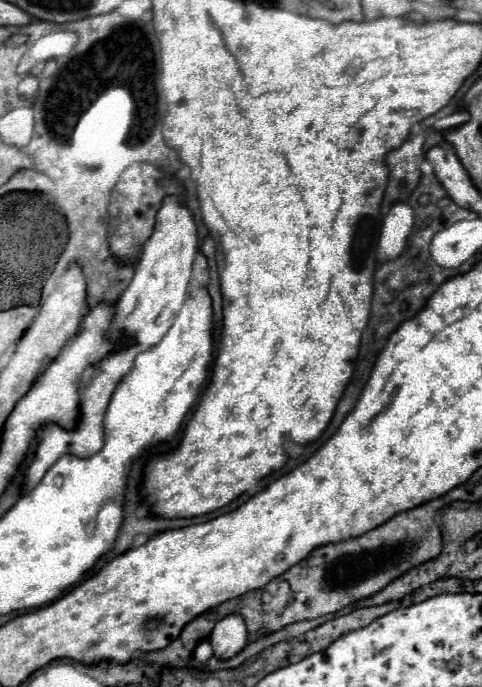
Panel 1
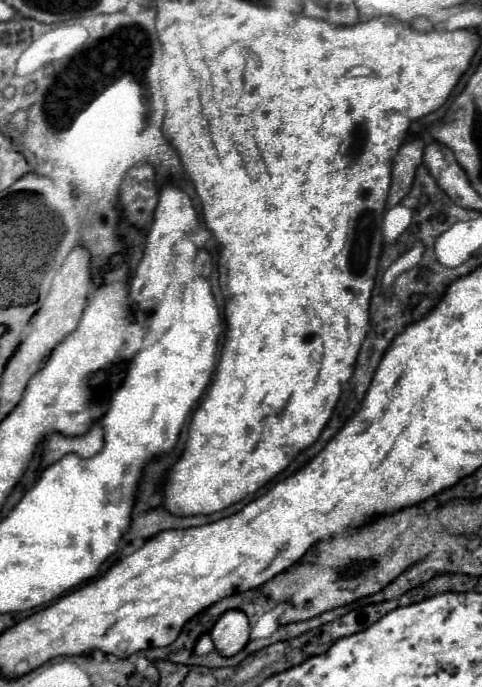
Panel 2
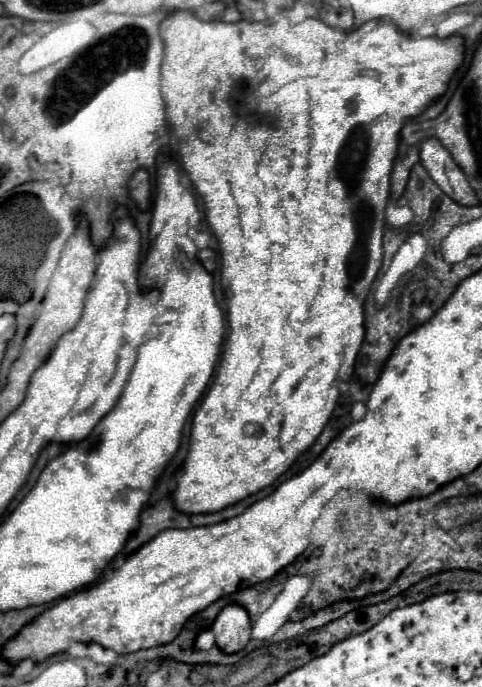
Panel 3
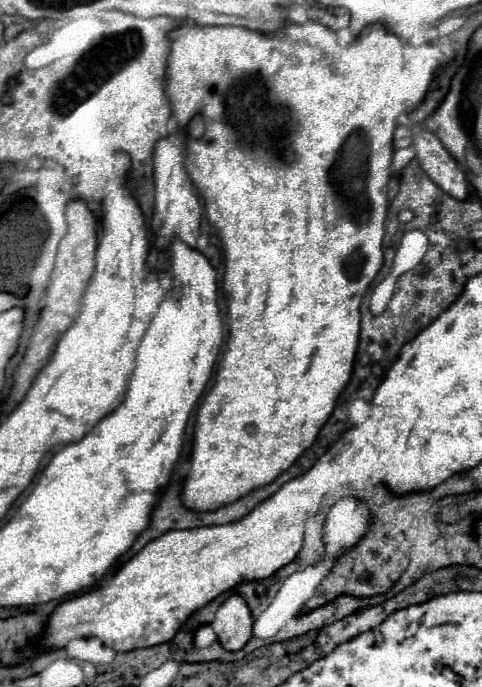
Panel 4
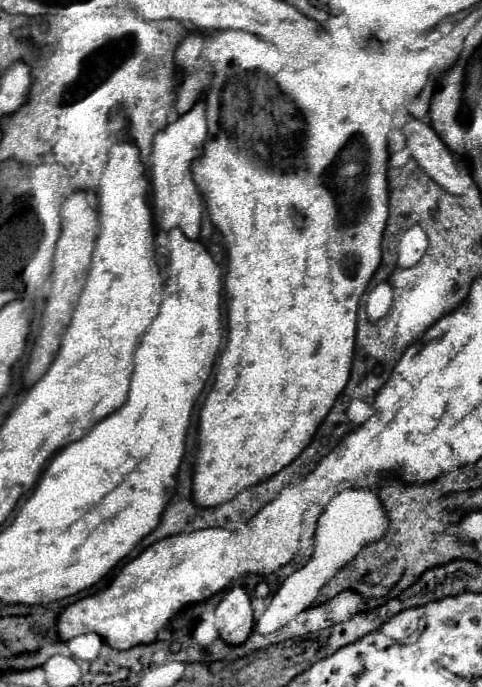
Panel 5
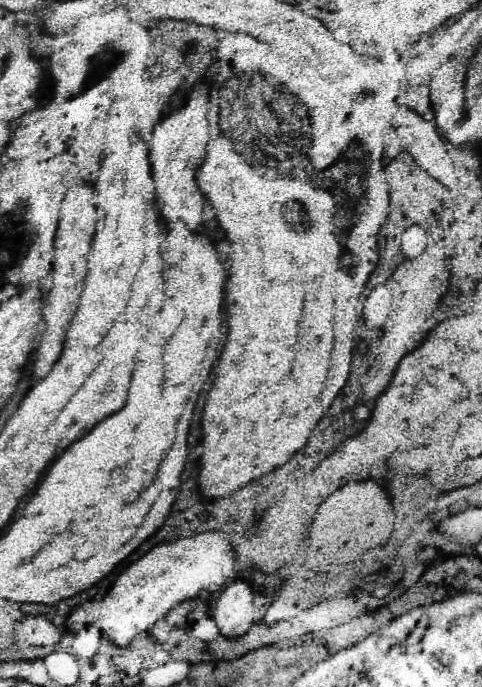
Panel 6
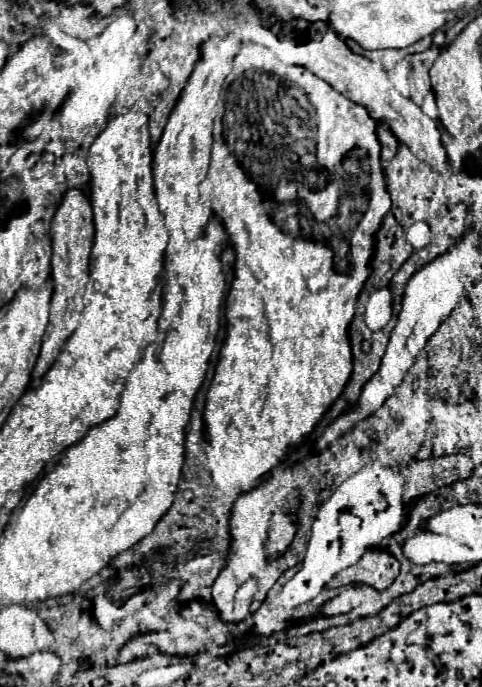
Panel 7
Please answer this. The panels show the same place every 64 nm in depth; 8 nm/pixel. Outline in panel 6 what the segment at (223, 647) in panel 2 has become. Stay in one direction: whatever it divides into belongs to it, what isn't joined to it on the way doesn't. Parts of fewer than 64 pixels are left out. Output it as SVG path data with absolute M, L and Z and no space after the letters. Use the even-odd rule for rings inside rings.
M246 580L224 582L214 596L216 624L224 638L236 638L248 632L254 612L252 612L252 588Z

